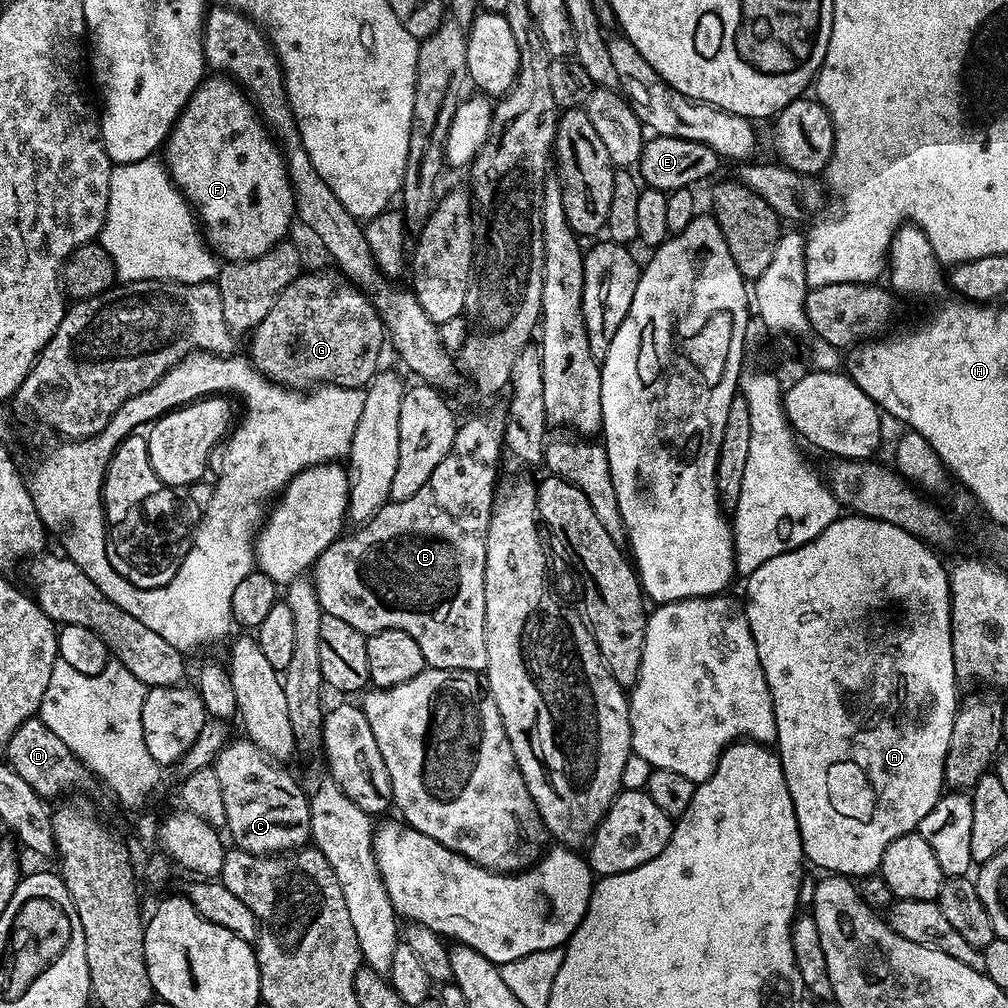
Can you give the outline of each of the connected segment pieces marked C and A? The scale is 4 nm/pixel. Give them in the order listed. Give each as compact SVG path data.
M239 738L240 740L233 739L227 743L220 753L216 756L214 767L218 774L218 783L222 786L222 798L226 802L226 832L229 836L232 835L232 844L237 848L241 848L243 852L252 852L256 856L267 856L269 854L287 854L293 850L299 850L309 843L310 829L312 827L312 806L310 803L310 796L307 791L303 792L301 781L295 776L292 777L287 772L283 763L277 762L271 756L267 756L261 748L254 746L252 741L247 738Z
M829 530L818 534L818 538L806 542L802 546L798 546L786 554L778 554L778 558L770 558L770 562L762 562L762 566L758 566L758 570L754 570L754 574L746 577L746 584L748 584L746 611L752 637L754 638L754 646L758 646L758 662L762 662L762 670L766 674L766 682L770 686L770 694L774 702L774 714L776 715L776 739L774 744L778 749L780 765L786 778L786 786L790 790L790 798L796 807L798 830L802 838L805 861L811 867L813 864L816 868L825 868L823 871L828 874L839 874L849 878L863 878L879 873L882 854L886 854L886 846L890 846L890 842L894 842L894 838L902 838L902 834L917 831L922 818L926 818L926 814L930 814L930 810L934 810L934 806L940 800L946 788L944 783L944 763L946 762L946 754L950 746L950 734L954 730L954 718L958 707L958 695L956 696L958 681L954 674L954 654L952 653L952 603L950 602L950 582L948 581L949 569L946 564L944 568L943 562L928 549L931 547L925 541L919 540L914 534L899 530L880 530L884 532L836 531Z

